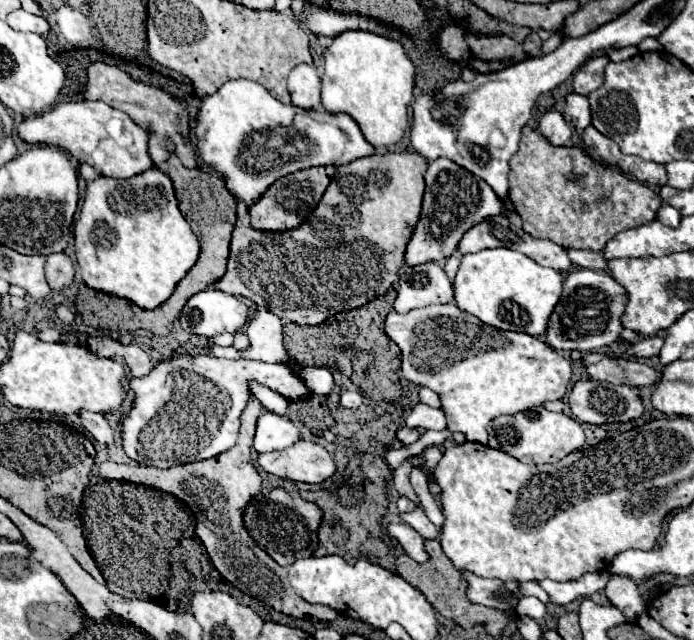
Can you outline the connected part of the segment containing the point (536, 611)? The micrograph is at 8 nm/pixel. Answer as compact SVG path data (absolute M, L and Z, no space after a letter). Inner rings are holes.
M525 596L519 600L519 606L515 610L519 616L529 616L533 620L541 620L543 618L543 602L539 598L533 598L533 596Z

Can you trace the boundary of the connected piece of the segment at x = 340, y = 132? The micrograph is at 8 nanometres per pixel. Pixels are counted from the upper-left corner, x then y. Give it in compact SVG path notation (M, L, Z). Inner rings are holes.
M245 78L229 80L215 94L203 98L195 130L201 130L199 158L221 174L237 200L245 200L249 206L281 176L311 166L343 166L375 152L351 116L285 106L261 84Z

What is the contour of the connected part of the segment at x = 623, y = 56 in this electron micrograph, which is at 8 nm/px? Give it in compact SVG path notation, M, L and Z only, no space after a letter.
M629 46L629 48L619 48L619 50L613 50L613 52L609 52L607 56L609 56L609 60L611 62L623 62L623 60L629 60L631 56L635 56L639 50L635 48L635 46Z

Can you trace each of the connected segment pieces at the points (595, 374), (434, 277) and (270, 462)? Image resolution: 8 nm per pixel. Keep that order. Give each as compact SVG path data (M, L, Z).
M603 358L597 364L587 366L591 380L607 380L627 386L651 386L657 380L657 370L629 358Z
M435 262L407 266L397 284L399 290L393 306L401 314L407 314L419 306L447 304L453 300L453 284L445 270Z
M305 440L279 452L259 454L257 464L273 476L307 484L321 484L337 470L335 460L323 446Z

